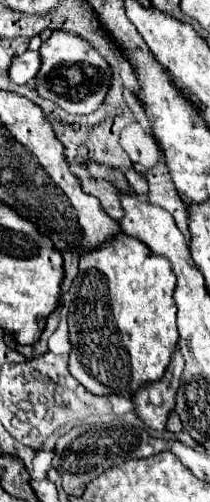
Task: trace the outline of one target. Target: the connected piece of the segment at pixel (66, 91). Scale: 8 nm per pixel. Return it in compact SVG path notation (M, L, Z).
M53 31L39 49L41 67L35 75L35 89L43 99L49 99L73 115L93 113L105 99L111 79L111 67L107 61L77 35L65 31Z

